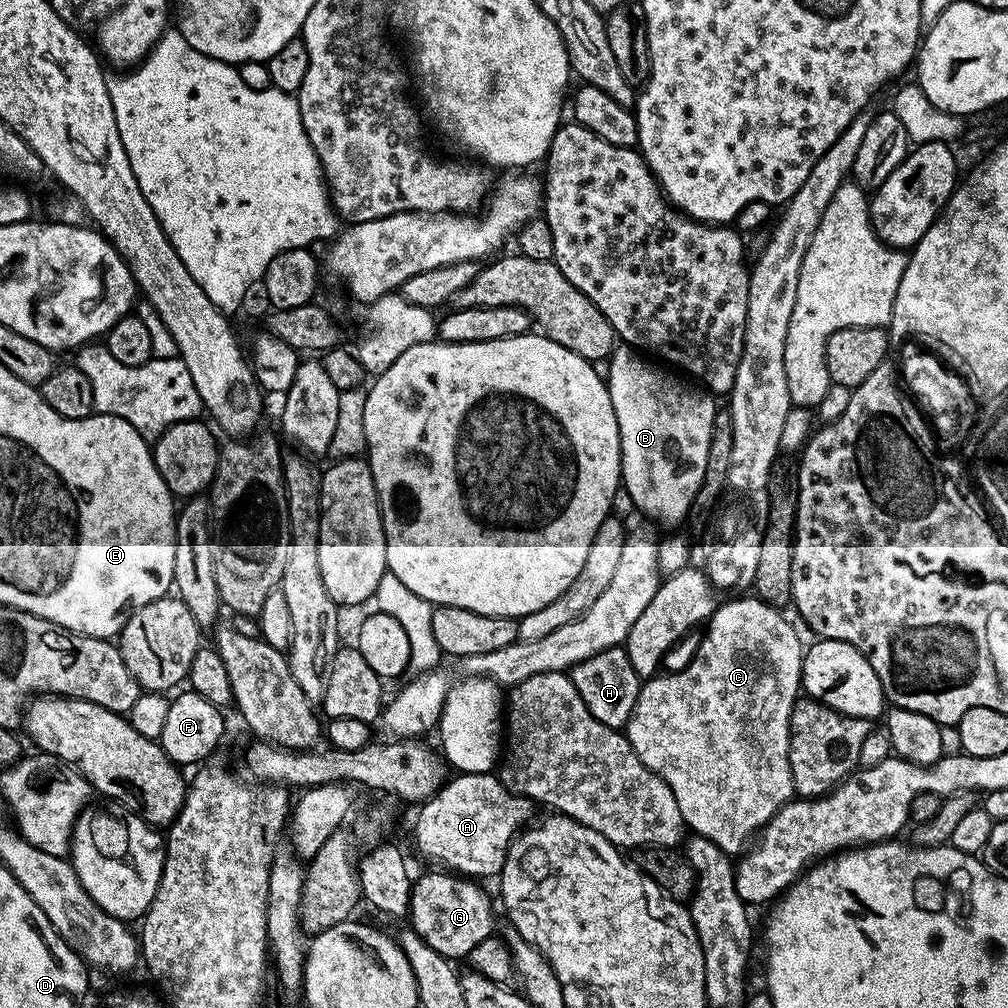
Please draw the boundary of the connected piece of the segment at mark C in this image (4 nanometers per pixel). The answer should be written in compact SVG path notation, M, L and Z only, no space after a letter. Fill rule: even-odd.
M740 594L737 600L728 600L725 604L723 601L707 621L708 633L701 638L700 645L697 646L696 653L692 656L692 661L681 672L672 672L669 676L657 674L641 683L638 702L626 725L626 735L630 746L634 746L634 754L638 754L638 758L642 758L646 767L654 774L661 776L666 782L666 786L670 786L685 825L695 835L714 842L714 846L718 846L733 858L739 857L749 847L750 841L759 833L760 829L768 824L770 818L774 818L776 811L794 796L792 771L788 757L788 737L792 708L796 705L802 692L800 679L802 678L806 644L805 641L800 641L795 626L784 615L785 613L781 609L762 602L754 594Z

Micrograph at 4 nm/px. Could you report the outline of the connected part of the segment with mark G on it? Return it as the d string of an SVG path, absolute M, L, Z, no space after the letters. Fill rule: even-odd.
M448 870L440 871L417 875L413 879L408 916L410 927L422 942L426 942L426 946L430 946L430 950L438 950L438 954L456 962L459 956L460 959L467 958L478 942L493 935L492 900L476 885L479 883L475 879Z

